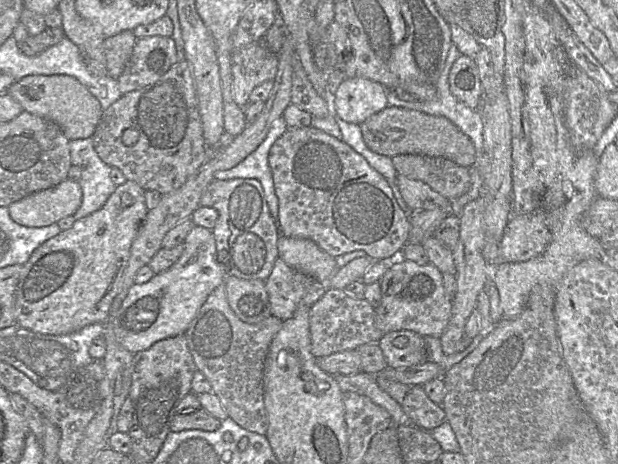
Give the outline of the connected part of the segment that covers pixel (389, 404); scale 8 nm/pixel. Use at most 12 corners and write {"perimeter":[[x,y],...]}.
{"perimeter":[[364,372],[335,375],[342,392],[370,398],[395,426],[411,424],[401,405]]}

